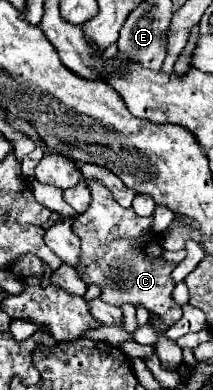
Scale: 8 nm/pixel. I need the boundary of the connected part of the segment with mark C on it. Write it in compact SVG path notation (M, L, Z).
M83 178L83 182L87 184L87 188L91 190L91 206L87 212L83 214L77 214L73 218L73 232L79 236L81 240L81 256L79 256L79 264L77 264L77 274L79 278L91 286L99 286L101 288L101 300L105 300L107 304L111 306L123 306L123 304L133 304L133 306L143 306L149 316L151 316L151 326L161 334L157 338L157 342L153 344L153 350L155 354L159 356L161 364L165 368L179 368L183 364L183 354L181 354L181 348L177 346L175 340L169 340L165 334L167 328L171 328L179 318L181 318L181 306L173 302L171 298L171 292L175 288L175 282L171 278L171 272L175 268L173 262L167 262L163 260L163 246L161 246L161 238L159 234L153 232L153 216L137 216L133 212L133 208L123 208L117 200L113 200L111 192L99 182L99 180L87 180Z

